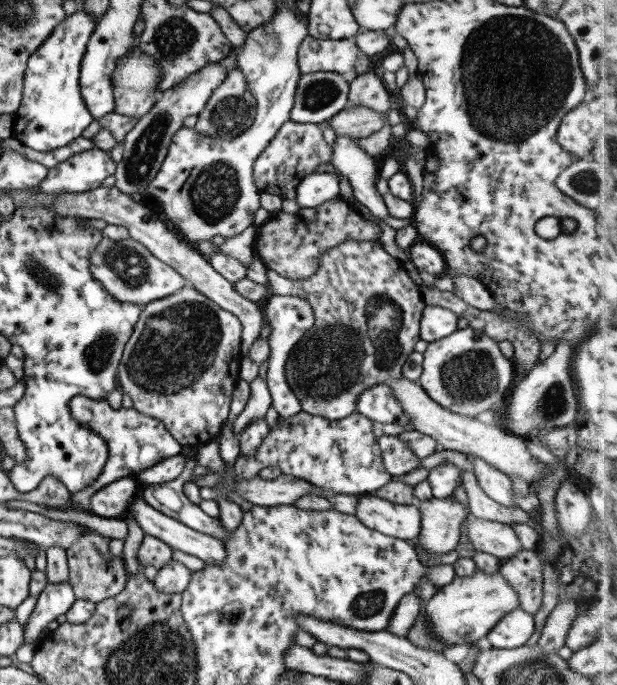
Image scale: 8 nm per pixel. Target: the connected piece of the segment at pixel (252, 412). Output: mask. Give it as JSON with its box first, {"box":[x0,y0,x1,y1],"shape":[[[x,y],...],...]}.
{"box":[233,377,271,438],"shape":[[[256,377],[250,382],[251,393],[247,400],[244,410],[238,415],[238,418],[233,422],[233,431],[239,438],[239,434],[257,418],[264,417],[268,408],[271,406],[271,394],[267,387],[267,379]]]}

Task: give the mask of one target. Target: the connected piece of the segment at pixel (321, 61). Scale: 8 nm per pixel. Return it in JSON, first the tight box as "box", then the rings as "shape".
{"box":[297,34,372,77],"shape":[[[308,34],[299,47],[297,61],[302,75],[337,72],[352,77],[372,69],[371,57],[366,56],[352,38],[320,39]]]}

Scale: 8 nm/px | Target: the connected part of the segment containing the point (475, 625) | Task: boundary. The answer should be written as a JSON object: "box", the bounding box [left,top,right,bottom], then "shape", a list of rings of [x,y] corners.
{"box":[424,569,520,644],"shape":[[[477,569],[472,576],[456,576],[452,583],[438,587],[438,592],[424,604],[431,634],[444,644],[466,644],[487,636],[493,626],[520,604],[516,591],[499,573],[488,574]]]}

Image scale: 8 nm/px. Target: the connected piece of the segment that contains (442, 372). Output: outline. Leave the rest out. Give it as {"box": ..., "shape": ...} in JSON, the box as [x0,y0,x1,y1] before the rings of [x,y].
{"box":[419,328,514,417],"shape":[[[475,328],[456,329],[452,334],[429,342],[426,351],[423,353],[423,371],[420,375],[419,384],[426,391],[426,394],[435,400],[440,406],[449,411],[474,417],[486,410],[502,406],[506,402],[510,384],[514,380],[514,370],[512,360],[506,359],[500,347],[499,341],[488,336],[482,330]]]}

